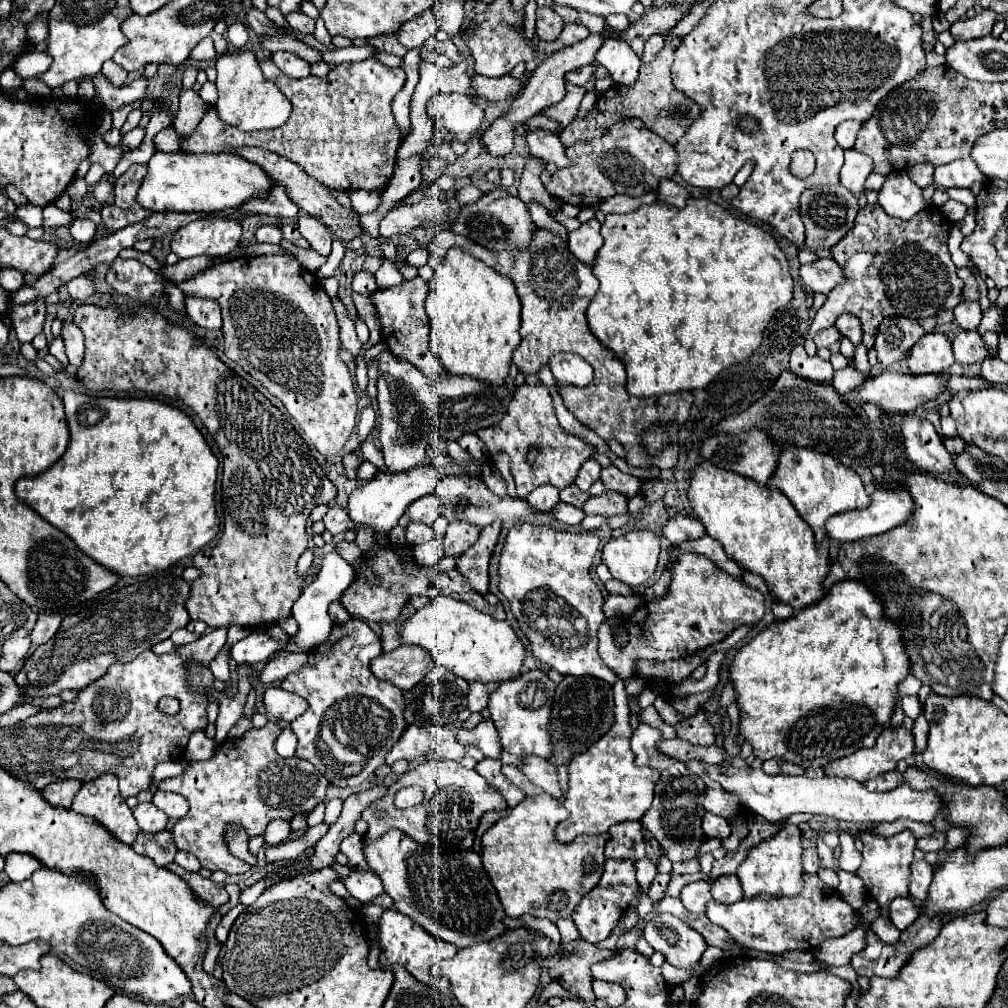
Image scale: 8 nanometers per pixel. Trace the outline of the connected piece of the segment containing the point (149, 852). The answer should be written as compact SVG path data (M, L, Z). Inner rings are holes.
M162 829L158 833L138 833L136 843L132 843L132 849L140 855L150 857L158 867L166 867L170 861L174 861L176 855L176 843L172 837L172 831Z

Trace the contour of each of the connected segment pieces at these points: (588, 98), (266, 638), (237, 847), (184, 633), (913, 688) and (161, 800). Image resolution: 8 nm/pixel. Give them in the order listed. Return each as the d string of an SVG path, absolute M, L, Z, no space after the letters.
M587 91L584 99L582 100L577 117L583 118L596 106L598 100L597 93L593 91Z
M252 633L246 639L238 641L232 647L232 659L236 663L248 663L248 665L256 665L256 663L266 663L268 659L272 659L278 651L282 649L282 643L278 639L274 639L272 635L264 635L264 633Z
M228 825L228 831L224 833L224 837L226 837L226 845L228 845L228 849L230 849L230 853L234 857L242 859L248 865L256 865L256 855L250 853L250 849L248 849L250 837L248 837L248 833L244 829Z
M180 629L180 631L174 631L170 639L172 639L176 645L186 645L186 643L192 643L192 641L200 639L200 635L196 635L196 633L190 633L188 629Z
M908 675L904 679L904 683L900 683L900 697L904 697L904 695L918 695L920 687L922 687L922 683L914 675Z
M156 791L152 803L162 809L168 817L176 817L182 819L188 813L188 801L178 795L178 793L170 793L170 791Z

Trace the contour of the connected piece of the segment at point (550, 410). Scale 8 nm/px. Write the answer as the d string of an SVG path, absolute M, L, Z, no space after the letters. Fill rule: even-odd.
M542 383L518 387L506 419L494 427L480 429L478 437L484 441L492 461L496 461L500 453L506 453L510 457L510 473L514 477L518 497L526 497L532 489L540 485L554 485L556 489L564 489L572 485L578 477L578 469L582 467L582 463L598 453L594 445L586 443L578 435L572 435L560 427L554 413L554 405L552 405L552 395L548 387ZM534 431L536 431L536 437L534 437ZM530 447L538 449L534 463L528 461Z

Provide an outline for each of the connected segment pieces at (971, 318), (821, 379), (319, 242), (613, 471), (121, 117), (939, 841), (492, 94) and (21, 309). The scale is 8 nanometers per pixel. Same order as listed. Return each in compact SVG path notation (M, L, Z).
M960 301L960 303L954 307L954 317L956 317L956 321L960 323L960 327L962 327L964 331L974 331L974 329L978 329L980 319L982 319L980 303L978 303L978 301Z
M802 345L794 347L790 353L790 371L812 383L832 385L832 365L820 357L810 357Z
M300 217L298 219L298 229L300 229L300 235L310 243L310 249L314 249L316 253L320 253L324 257L330 255L332 233L328 231L328 227L324 227L324 223L320 223L320 219Z
M614 465L602 469L602 483L604 483L606 489L618 491L618 493L628 495L628 497L634 497L634 495L638 495L638 491L640 491L638 477L632 477L632 475L628 475L628 473L622 473L622 471L620 471L618 467L614 467Z
M136 100L134 103L128 104L117 111L113 111L112 114L112 126L116 129L121 129L122 125L125 123L128 115L139 108L141 105L140 100Z
M936 831L934 835L930 837L924 837L924 839L918 839L918 847L921 847L922 850L926 851L942 851L946 847L946 835Z
M512 75L488 79L488 77L472 77L472 87L476 91L476 97L484 97L488 101L500 101L508 97L516 97L522 91L522 79L516 79Z
M40 297L38 301L26 303L26 305L16 305L10 313L12 327L16 329L18 341L20 343L30 343L38 333L42 333L46 317L46 299Z

